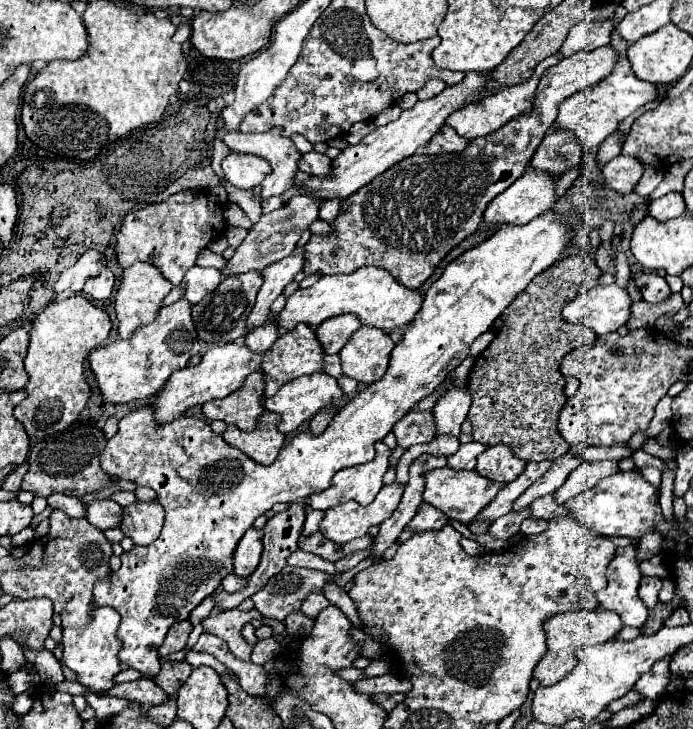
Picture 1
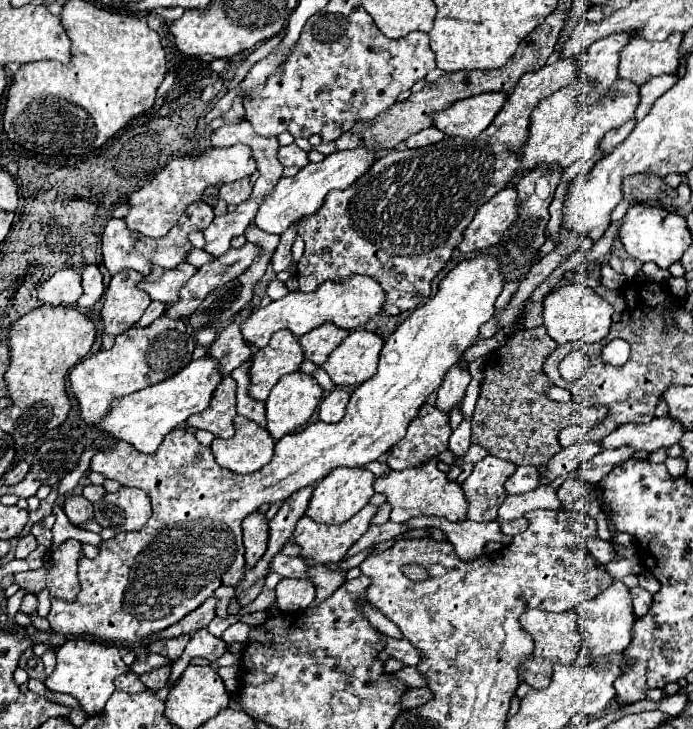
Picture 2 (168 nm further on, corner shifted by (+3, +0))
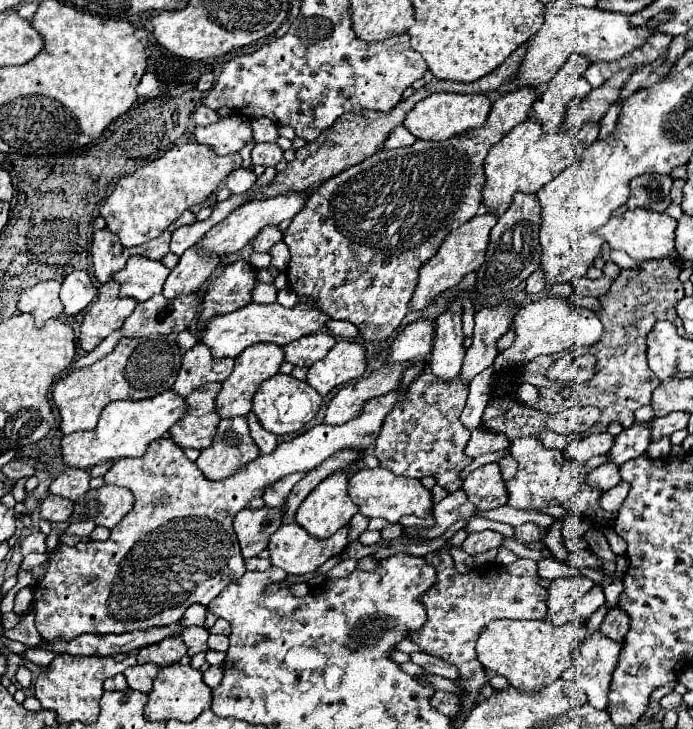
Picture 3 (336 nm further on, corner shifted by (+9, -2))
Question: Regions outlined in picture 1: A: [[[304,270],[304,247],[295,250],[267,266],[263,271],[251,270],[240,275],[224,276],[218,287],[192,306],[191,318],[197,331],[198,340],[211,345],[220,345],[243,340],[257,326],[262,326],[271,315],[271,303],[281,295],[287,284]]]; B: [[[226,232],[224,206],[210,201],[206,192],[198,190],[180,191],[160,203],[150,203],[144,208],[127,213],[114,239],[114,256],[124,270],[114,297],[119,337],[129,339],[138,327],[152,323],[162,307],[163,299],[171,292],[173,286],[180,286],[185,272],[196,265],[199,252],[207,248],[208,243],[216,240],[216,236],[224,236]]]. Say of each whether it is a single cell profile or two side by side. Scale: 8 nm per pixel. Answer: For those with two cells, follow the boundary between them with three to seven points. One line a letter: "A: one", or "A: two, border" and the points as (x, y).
A: two, border (260, 271), (263, 280), (256, 293), (255, 302), (244, 323), (246, 333)
B: two, border (124, 270), (136, 261), (149, 262), (156, 266), (162, 275), (174, 285)

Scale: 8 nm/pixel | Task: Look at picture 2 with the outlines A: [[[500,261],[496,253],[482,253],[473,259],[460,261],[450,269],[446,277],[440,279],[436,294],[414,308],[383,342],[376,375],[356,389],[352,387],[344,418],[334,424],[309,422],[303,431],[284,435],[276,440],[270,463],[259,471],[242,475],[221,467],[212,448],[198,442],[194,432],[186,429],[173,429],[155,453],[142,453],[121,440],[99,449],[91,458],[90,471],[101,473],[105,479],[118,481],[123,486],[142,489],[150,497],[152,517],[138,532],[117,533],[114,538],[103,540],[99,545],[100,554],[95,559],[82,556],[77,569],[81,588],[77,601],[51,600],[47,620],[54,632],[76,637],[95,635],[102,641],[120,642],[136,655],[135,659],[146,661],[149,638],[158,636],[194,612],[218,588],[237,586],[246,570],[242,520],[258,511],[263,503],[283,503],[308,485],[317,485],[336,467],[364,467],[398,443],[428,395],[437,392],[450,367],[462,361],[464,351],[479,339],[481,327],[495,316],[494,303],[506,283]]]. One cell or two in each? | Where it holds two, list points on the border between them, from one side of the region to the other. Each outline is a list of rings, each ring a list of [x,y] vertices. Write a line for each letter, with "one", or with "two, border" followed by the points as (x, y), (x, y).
A: one

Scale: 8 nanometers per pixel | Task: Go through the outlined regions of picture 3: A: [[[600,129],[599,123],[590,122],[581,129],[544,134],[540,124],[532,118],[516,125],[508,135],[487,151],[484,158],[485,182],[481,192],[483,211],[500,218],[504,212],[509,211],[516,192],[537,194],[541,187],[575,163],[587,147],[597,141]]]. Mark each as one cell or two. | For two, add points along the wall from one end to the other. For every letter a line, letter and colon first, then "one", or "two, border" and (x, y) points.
A: one

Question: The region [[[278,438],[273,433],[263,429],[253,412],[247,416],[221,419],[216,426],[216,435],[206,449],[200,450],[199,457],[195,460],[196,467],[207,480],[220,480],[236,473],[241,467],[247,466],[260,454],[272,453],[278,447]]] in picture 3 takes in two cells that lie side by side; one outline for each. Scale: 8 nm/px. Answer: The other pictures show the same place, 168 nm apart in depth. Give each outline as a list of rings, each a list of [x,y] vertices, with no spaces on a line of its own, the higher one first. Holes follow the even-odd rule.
[[[253,412],[245,416],[245,419],[248,420],[250,434],[257,447],[260,448],[260,454],[272,453],[277,449],[279,444],[277,436],[263,429]]]
[[[245,416],[221,419],[216,435],[206,449],[200,450],[196,467],[207,480],[220,480],[236,473],[260,455],[260,448],[252,439]]]

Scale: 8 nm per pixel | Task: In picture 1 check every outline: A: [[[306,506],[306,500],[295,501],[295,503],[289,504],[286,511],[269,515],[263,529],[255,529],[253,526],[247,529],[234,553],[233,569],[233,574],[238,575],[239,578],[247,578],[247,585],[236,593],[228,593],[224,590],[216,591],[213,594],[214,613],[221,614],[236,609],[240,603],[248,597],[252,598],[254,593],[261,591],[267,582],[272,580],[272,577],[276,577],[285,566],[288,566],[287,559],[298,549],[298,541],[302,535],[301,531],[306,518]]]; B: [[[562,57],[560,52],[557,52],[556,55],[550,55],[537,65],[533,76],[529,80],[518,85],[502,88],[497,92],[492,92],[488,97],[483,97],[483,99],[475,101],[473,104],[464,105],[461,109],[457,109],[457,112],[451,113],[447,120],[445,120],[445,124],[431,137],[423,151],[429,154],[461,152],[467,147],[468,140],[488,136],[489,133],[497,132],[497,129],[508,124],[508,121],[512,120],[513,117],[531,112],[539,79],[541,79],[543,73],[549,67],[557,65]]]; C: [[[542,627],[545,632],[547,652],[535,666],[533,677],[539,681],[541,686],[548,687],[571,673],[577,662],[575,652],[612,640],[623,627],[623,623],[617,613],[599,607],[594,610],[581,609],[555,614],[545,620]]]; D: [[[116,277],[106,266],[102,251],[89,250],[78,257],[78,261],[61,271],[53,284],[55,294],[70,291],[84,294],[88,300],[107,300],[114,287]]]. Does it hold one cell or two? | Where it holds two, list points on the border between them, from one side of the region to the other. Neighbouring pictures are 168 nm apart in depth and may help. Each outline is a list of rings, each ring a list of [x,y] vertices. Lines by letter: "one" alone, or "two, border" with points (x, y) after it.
A: two, border (262, 529), (262, 551), (259, 561), (247, 578)
B: two, border (444, 125), (447, 124), (457, 133), (468, 139)
C: one
D: two, border (106, 266), (102, 267), (97, 274), (84, 282), (81, 292)

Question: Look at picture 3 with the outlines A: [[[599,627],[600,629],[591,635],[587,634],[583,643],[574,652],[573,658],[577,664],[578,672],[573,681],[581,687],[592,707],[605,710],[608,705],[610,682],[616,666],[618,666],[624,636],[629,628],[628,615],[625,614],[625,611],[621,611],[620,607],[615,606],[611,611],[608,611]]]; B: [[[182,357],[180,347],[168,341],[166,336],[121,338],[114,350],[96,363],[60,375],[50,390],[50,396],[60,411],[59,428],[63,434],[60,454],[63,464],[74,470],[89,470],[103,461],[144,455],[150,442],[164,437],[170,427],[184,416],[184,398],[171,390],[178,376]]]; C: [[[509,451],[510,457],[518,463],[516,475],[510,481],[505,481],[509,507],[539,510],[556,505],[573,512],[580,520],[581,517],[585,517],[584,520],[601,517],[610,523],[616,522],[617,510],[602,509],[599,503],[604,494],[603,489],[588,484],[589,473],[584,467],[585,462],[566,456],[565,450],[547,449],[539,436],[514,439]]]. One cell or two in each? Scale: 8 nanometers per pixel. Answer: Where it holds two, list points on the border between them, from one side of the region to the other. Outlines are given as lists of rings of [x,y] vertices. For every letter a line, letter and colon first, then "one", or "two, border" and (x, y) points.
A: two, border (598, 630), (610, 637), (621, 644)
B: two, border (170, 390), (140, 400), (112, 401), (101, 411), (94, 427), (63, 435)
C: one

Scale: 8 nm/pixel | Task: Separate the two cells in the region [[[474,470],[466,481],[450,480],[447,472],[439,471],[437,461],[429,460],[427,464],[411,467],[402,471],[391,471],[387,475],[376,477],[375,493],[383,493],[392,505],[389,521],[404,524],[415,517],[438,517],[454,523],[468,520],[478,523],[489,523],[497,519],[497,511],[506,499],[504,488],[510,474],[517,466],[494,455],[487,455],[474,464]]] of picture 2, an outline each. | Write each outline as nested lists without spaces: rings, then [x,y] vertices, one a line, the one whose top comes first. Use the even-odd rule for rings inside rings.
[[[488,454],[473,468],[463,482],[466,498],[470,502],[467,518],[478,523],[495,521],[497,511],[507,496],[505,481],[515,473],[517,466]]]
[[[429,460],[427,464],[411,467],[402,471],[391,471],[387,475],[376,477],[375,493],[383,493],[392,505],[389,521],[404,524],[415,517],[438,517],[454,523],[467,519],[470,502],[462,483],[450,480],[447,472],[439,471],[437,461]]]

